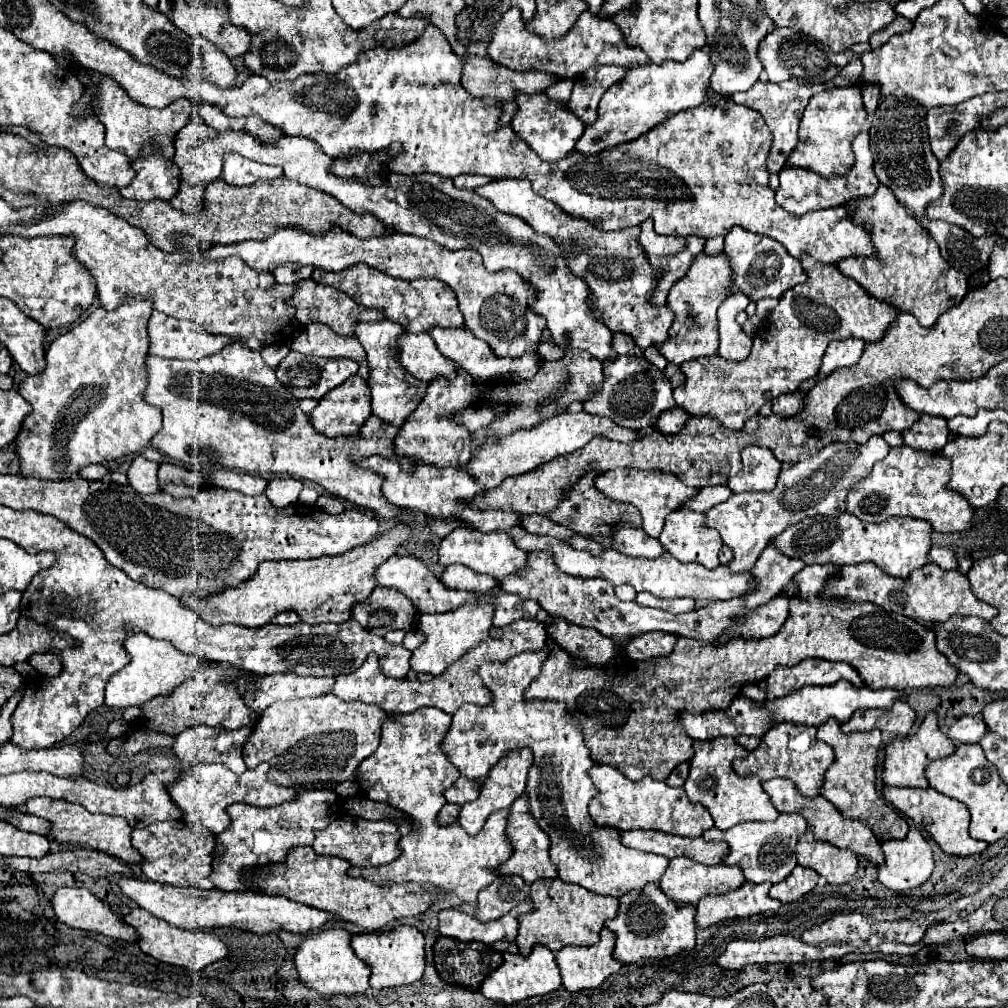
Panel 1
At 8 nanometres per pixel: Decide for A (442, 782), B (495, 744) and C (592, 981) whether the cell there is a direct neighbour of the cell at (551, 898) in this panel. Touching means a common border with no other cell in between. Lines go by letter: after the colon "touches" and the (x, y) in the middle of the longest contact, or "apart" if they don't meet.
A: apart
B: touches (586, 888)
C: touches (581, 946)

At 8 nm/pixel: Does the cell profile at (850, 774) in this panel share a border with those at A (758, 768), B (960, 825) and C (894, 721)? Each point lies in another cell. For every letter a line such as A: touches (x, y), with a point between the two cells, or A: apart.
A: touches (830, 765)
B: touches (895, 809)
C: touches (861, 732)

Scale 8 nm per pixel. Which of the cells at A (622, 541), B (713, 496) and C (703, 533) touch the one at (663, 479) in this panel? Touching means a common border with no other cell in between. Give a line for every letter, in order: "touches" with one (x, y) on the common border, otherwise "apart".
A: touches (648, 533)
B: touches (689, 498)
C: touches (665, 518)

